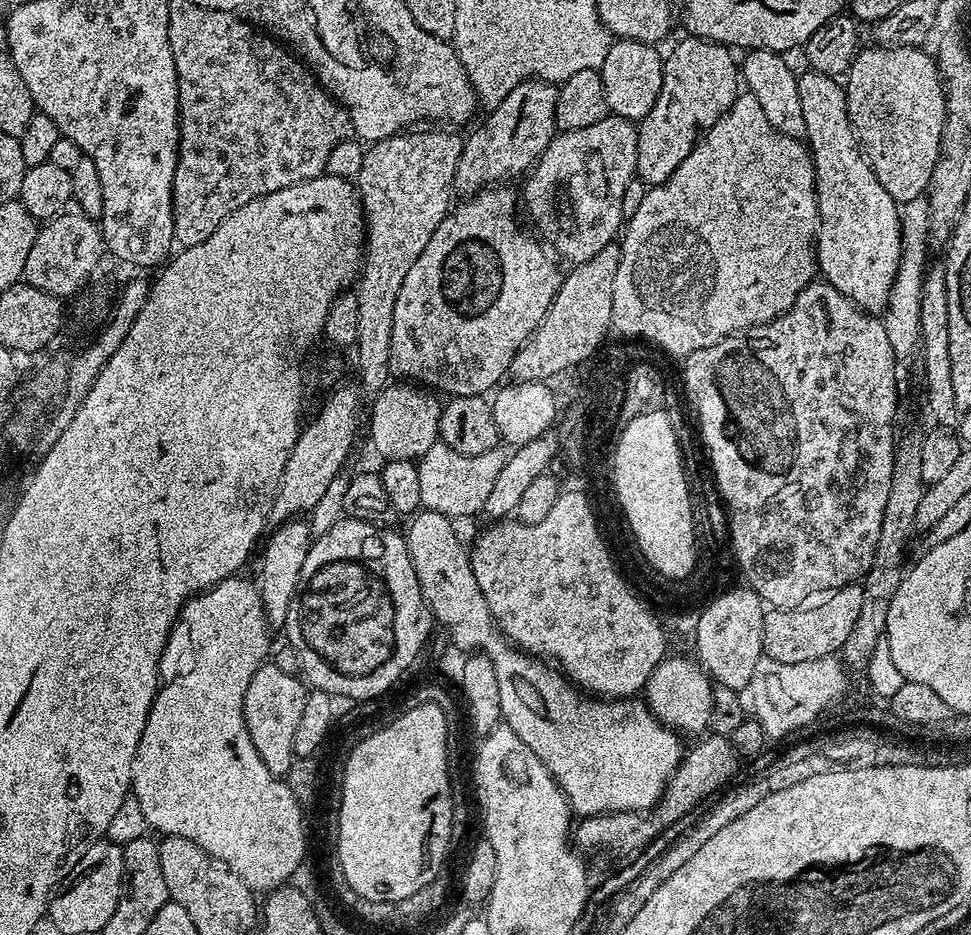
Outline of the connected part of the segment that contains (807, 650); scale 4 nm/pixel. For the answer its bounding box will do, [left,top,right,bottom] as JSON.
[764,583,863,662]

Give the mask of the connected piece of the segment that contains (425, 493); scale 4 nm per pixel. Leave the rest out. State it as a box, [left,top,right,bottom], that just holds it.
[416,442,506,518]

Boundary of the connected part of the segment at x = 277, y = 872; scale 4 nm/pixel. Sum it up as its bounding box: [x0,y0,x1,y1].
[131,574,306,894]

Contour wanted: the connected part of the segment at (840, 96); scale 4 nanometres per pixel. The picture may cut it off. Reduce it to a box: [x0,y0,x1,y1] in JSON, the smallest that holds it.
[796,70,901,313]

